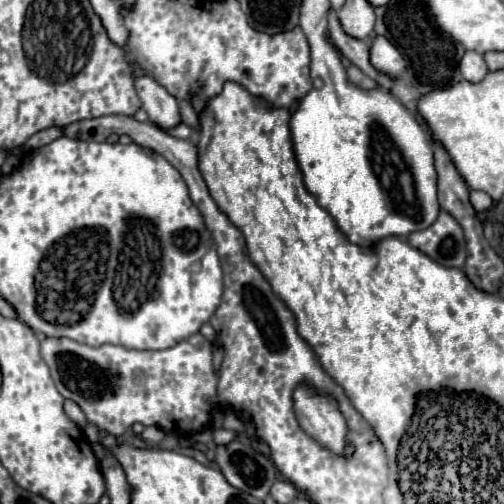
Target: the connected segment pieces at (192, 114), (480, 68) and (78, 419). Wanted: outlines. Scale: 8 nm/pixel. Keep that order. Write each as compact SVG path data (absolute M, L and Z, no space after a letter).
M180 101L180 113L182 113L182 123L188 125L192 131L198 131L198 113L194 107L186 101Z
M466 51L462 61L460 61L460 71L462 71L462 77L466 81L472 81L472 83L482 81L486 77L486 73L488 73L484 55L480 55L476 51Z
M66 399L66 403L64 403L64 411L66 411L66 415L68 415L78 427L84 429L84 425L86 425L86 417L82 415L82 409L78 407L78 403L74 403L72 399Z

